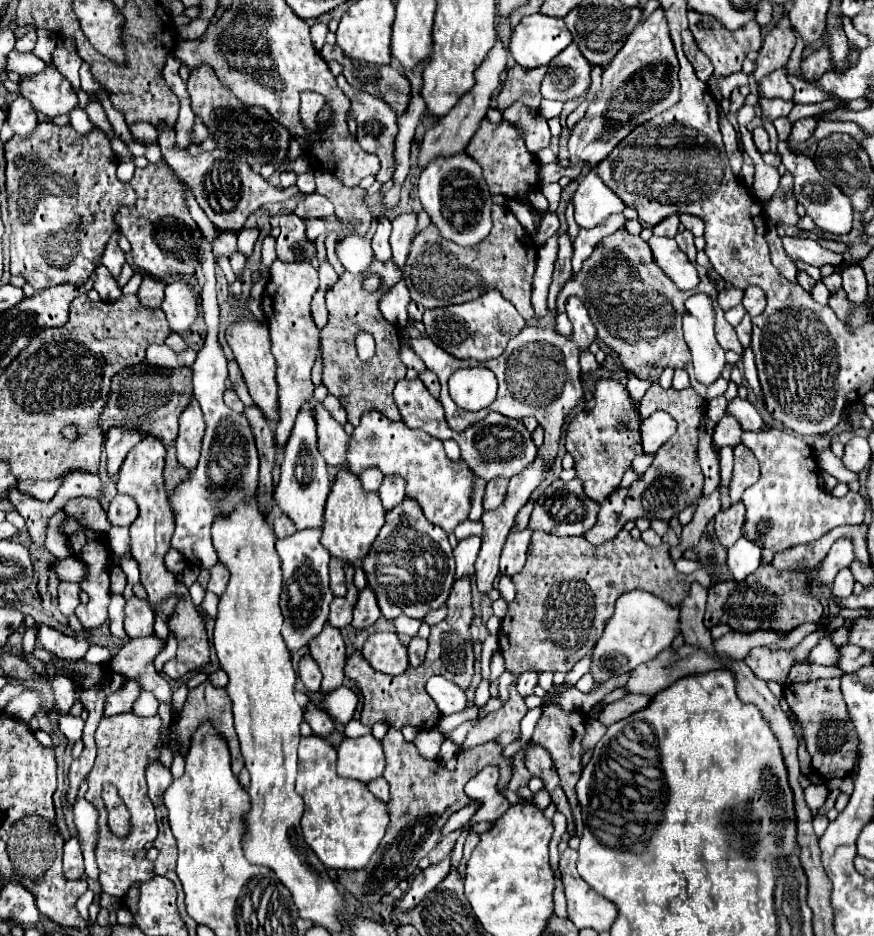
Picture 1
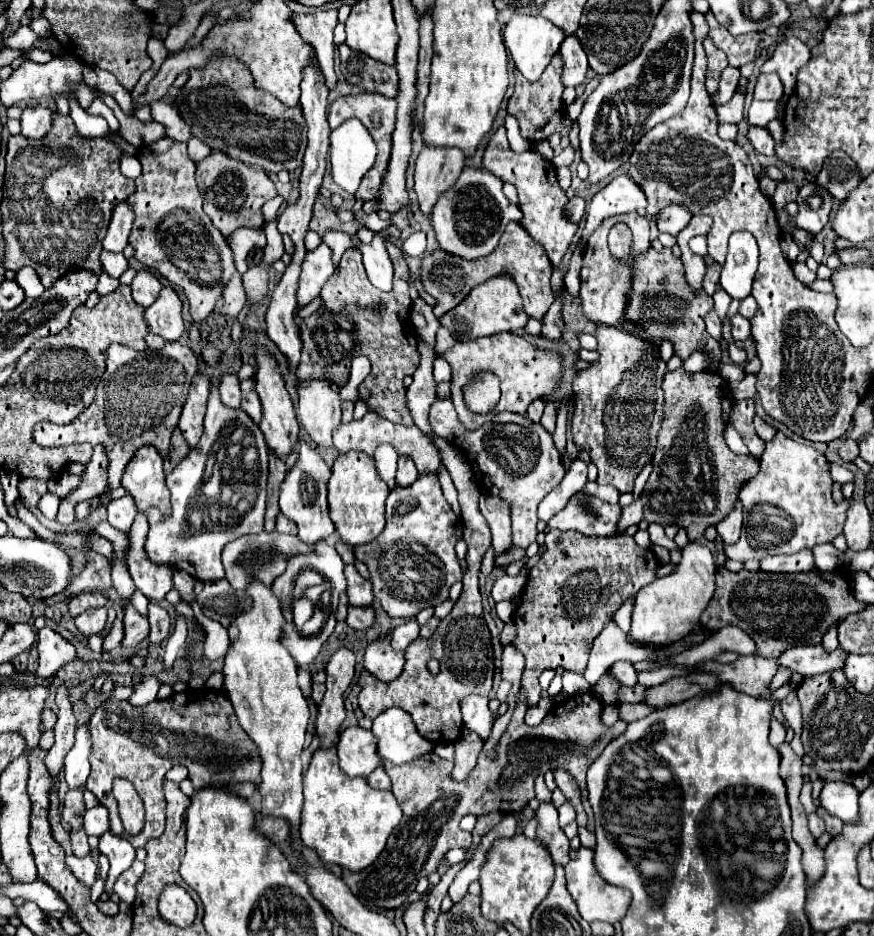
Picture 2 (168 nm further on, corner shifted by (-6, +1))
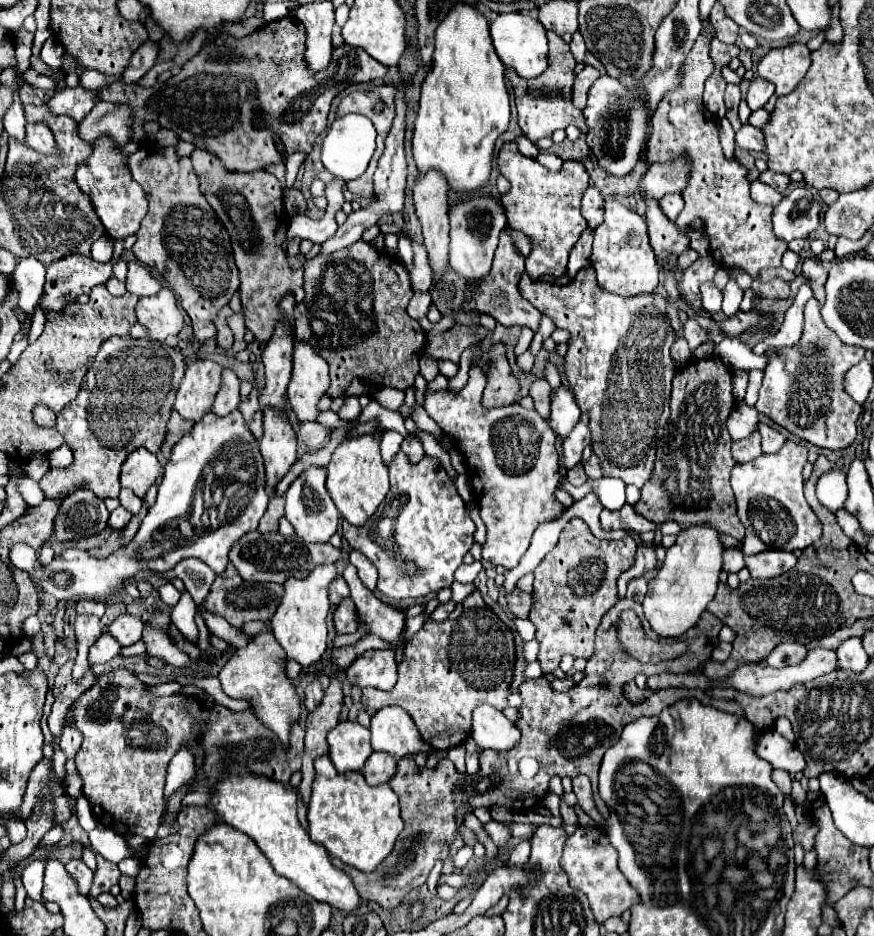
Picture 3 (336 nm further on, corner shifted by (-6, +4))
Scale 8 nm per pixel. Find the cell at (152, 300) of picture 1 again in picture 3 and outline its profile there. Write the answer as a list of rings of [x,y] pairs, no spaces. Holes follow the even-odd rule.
[[[128,262],[128,276],[126,276],[126,290],[136,296],[152,296],[162,288],[162,284],[138,262]]]

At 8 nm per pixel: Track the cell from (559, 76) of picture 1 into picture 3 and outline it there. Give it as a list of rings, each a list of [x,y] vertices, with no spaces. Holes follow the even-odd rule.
[[[574,32],[572,36],[572,42],[570,42],[570,50],[576,58],[576,62],[582,62],[584,60],[584,54],[586,54],[586,46],[584,46],[584,38],[580,32]]]

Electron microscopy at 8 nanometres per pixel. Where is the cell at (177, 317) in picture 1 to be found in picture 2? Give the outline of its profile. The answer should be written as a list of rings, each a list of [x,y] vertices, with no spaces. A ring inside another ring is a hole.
[[[170,285],[164,287],[154,305],[146,309],[146,323],[152,333],[164,337],[166,341],[176,341],[184,335],[182,301]]]

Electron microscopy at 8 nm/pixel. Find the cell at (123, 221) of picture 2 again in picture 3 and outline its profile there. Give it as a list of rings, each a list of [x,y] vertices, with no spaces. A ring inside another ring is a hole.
[[[98,136],[98,140],[92,142],[90,160],[82,162],[74,174],[78,188],[82,190],[82,194],[90,196],[90,202],[106,228],[106,234],[114,240],[128,238],[130,234],[134,234],[140,228],[140,222],[148,210],[146,196],[142,188],[132,180],[128,162],[124,160],[120,148],[122,146],[114,142],[110,136]]]

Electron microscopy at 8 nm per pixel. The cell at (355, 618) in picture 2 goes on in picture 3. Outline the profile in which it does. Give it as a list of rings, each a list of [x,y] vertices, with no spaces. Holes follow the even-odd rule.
[[[350,598],[342,600],[342,604],[336,606],[334,610],[334,628],[336,634],[350,634],[358,630],[358,620],[356,620],[356,608]]]

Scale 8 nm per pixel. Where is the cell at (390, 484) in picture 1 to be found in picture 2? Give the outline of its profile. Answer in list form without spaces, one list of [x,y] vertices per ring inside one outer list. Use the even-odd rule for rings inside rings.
[[[400,457],[398,459],[398,473],[396,473],[396,487],[408,487],[410,483],[414,483],[414,479],[418,479],[418,471],[416,465],[410,457]]]

